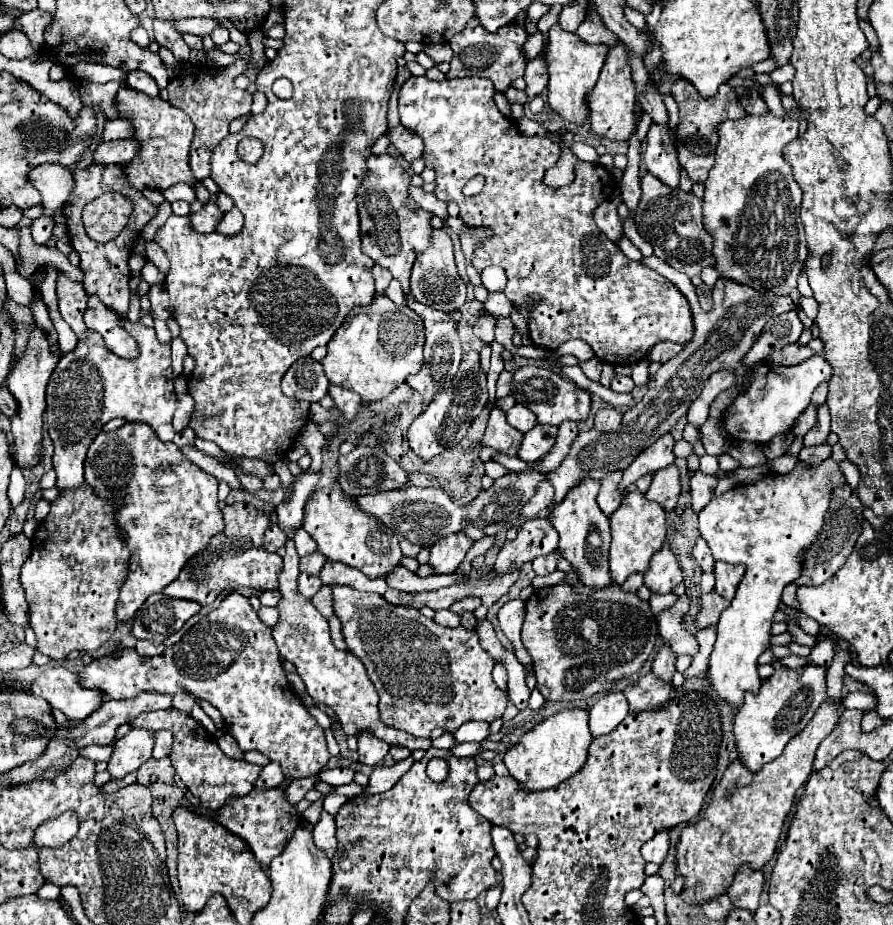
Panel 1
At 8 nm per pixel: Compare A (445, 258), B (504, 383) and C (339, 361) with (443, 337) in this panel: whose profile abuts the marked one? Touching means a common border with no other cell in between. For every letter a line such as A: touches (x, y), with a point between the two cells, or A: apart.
A: touches (429, 306)
B: apart
C: touches (423, 343)

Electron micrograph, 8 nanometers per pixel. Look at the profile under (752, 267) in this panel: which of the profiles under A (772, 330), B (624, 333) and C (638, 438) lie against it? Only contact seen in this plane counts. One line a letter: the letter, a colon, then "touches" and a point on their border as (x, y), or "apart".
A: apart
B: apart
C: touches (751, 286)

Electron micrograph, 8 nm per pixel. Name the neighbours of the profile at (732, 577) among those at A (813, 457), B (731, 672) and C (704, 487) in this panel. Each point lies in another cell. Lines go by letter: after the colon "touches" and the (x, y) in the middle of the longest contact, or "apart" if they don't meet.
A: apart
B: touches (742, 576)
C: apart

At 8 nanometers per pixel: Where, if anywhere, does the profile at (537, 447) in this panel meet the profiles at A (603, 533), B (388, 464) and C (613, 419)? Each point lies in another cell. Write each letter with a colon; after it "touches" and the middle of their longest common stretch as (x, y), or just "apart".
A: apart
B: apart
C: apart

